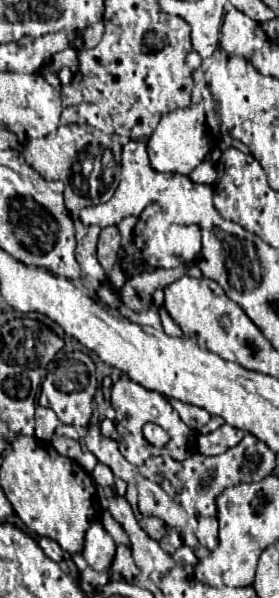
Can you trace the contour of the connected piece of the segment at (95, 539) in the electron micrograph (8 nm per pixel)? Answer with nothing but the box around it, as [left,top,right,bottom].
[81,519,115,571]

